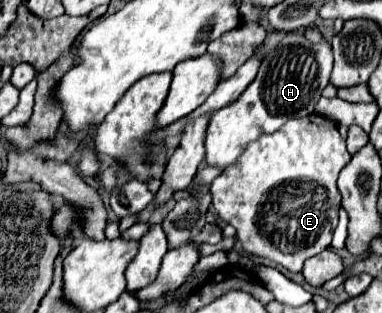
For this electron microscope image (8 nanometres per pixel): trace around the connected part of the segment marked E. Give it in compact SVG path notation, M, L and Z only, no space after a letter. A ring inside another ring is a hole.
M307 115L301 119L291 119L271 137L260 137L249 143L247 151L237 165L227 167L213 183L211 197L215 213L237 229L237 239L243 249L251 255L265 257L283 265L285 269L299 273L307 257L319 255L331 245L333 231L339 219L341 193L337 189L337 175L345 163L349 163L351 153L347 151L345 139L339 135L337 123L321 115Z

